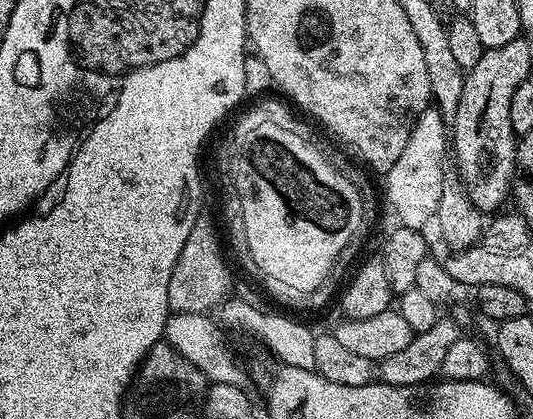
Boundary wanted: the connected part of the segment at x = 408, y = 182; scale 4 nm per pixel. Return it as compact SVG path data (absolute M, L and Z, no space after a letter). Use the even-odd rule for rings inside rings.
M428 108L413 124L405 149L397 156L397 164L385 172L387 202L398 221L411 230L422 231L427 221L439 213L441 192L445 185L443 169L449 166L449 122L438 109Z

